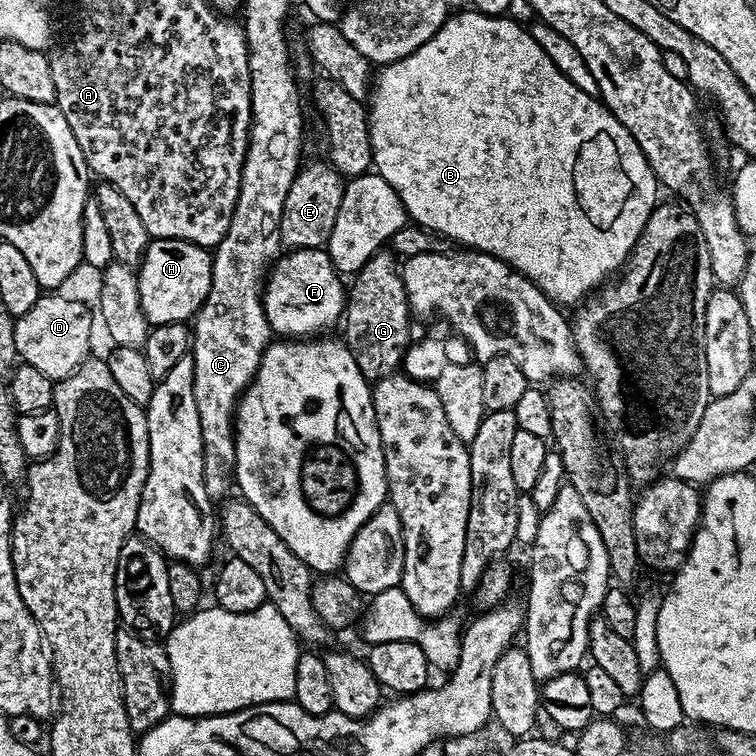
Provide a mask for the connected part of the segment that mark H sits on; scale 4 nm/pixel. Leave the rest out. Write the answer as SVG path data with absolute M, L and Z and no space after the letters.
M149 239L148 249L136 272L138 298L149 325L191 321L206 302L212 277L212 252L185 240Z

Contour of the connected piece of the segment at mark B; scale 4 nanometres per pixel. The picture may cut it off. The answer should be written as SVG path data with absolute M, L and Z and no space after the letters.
M475 10L467 11L457 16L456 13L449 15L434 38L430 38L430 42L418 46L418 50L406 58L383 65L375 73L370 99L366 104L374 172L397 191L411 223L444 237L445 241L457 240L460 243L457 245L465 249L485 252L504 260L527 280L537 284L557 306L579 305L628 263L632 248L658 203L658 181L638 142L629 134L626 126L622 126L622 122L618 122L618 118L614 118L612 111L605 108L596 96L586 94L586 90L578 90L578 86L574 86L574 82L570 82L570 78L566 78L566 74L562 74L554 62L550 62L546 50L538 46L531 31L523 23L507 15L487 16Z

